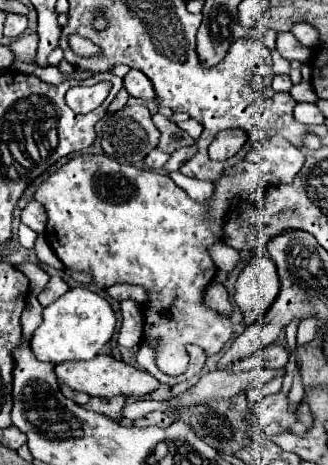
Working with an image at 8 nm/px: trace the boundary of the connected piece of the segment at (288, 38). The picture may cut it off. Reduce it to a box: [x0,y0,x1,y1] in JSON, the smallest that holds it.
[278,33,312,63]

